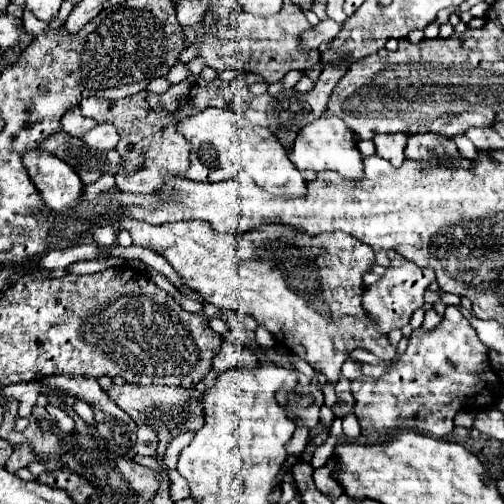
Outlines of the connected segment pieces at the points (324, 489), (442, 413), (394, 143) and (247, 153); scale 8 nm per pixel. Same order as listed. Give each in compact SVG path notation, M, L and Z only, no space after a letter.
M328 463L328 465L320 467L320 469L316 469L316 471L314 471L314 483L316 483L316 487L318 487L320 493L330 495L330 497L340 497L344 491L342 491L342 487L332 479L332 467L334 467L334 465Z
M448 307L446 317L434 331L426 333L420 327L414 329L406 353L392 363L392 367L388 369L386 375L382 375L378 379L358 377L352 381L350 391L356 401L354 415L358 417L364 433L392 433L392 431L424 433L424 431L430 431L432 437L446 437L448 433L452 433L452 429L454 429L452 417L460 409L484 409L500 399L500 393L496 393L500 383L496 385L492 379L500 379L500 377L498 377L498 373L494 375L494 369L490 365L484 343L478 339L476 331L468 323L468 319L464 319L464 315L460 315L460 311L456 307Z
M394 133L394 135L376 135L376 155L390 161L394 167L400 167L404 161L404 147L406 147L406 133Z
M206 109L202 113L186 117L180 123L176 123L176 131L182 133L188 141L192 141L188 169L188 177L192 181L216 183L236 179L240 173L248 173L256 181L256 185L270 189L284 185L280 181L274 181L280 179L280 173L294 171L294 165L288 161L286 153L280 153L280 149L284 147L272 133L268 133L268 129L248 123L244 117L230 109Z

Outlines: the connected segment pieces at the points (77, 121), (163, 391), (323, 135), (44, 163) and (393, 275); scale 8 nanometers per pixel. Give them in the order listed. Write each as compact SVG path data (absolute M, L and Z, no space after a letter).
M72 107L72 109L62 117L60 123L62 123L62 129L64 129L66 133L70 133L72 137L80 137L82 133L90 131L90 129L96 125L94 119L84 117L84 115L80 113L80 107Z
M124 383L122 387L112 385L110 391L106 391L108 397L124 411L132 417L134 423L138 425L152 425L154 431L160 437L160 445L158 445L158 457L164 457L164 451L168 447L168 441L174 439L178 433L182 431L198 431L204 425L204 413L200 407L200 399L186 403L188 395L192 393L192 389L178 389L178 387L160 387L160 385L152 385L152 387L140 387L140 385L132 385L132 383Z
M320 117L316 123L310 123L300 131L296 137L294 147L288 149L290 161L296 165L296 169L312 169L312 171L326 171L332 169L340 173L344 179L362 179L364 165L362 165L362 153L358 149L358 139L350 127L338 117Z
M42 149L24 153L22 163L48 209L54 213L66 213L78 203L84 185L68 163Z
M388 251L388 259L390 259L388 271L374 285L364 287L362 295L362 305L366 315L382 335L388 335L392 329L402 329L404 325L410 323L412 313L424 305L422 297L426 287L436 279L430 267L418 267L394 251Z

